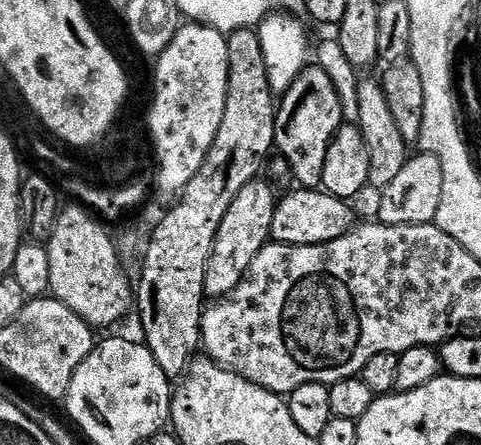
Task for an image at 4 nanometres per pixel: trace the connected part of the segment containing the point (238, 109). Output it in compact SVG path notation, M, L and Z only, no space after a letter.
M242 28L227 36L229 46L229 90L225 118L208 156L262 156L268 159L275 148L277 100L267 78L267 67L255 28Z

